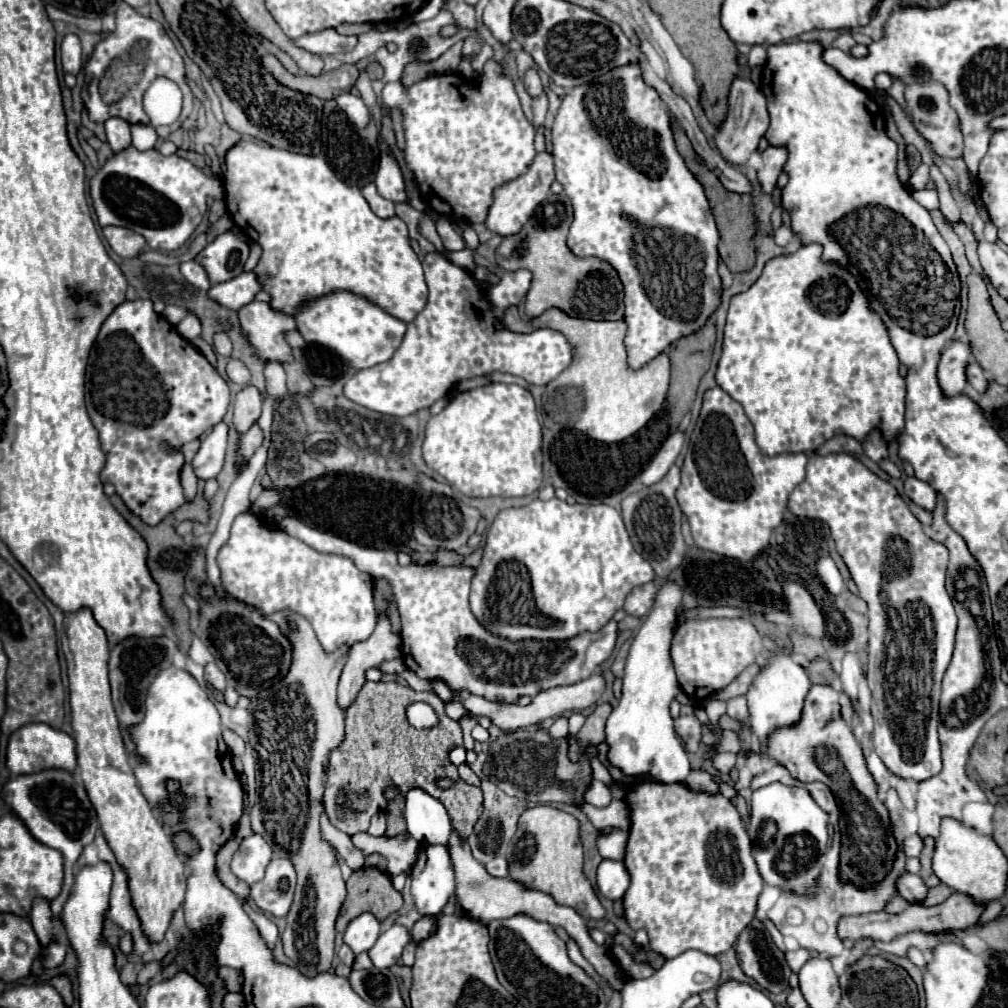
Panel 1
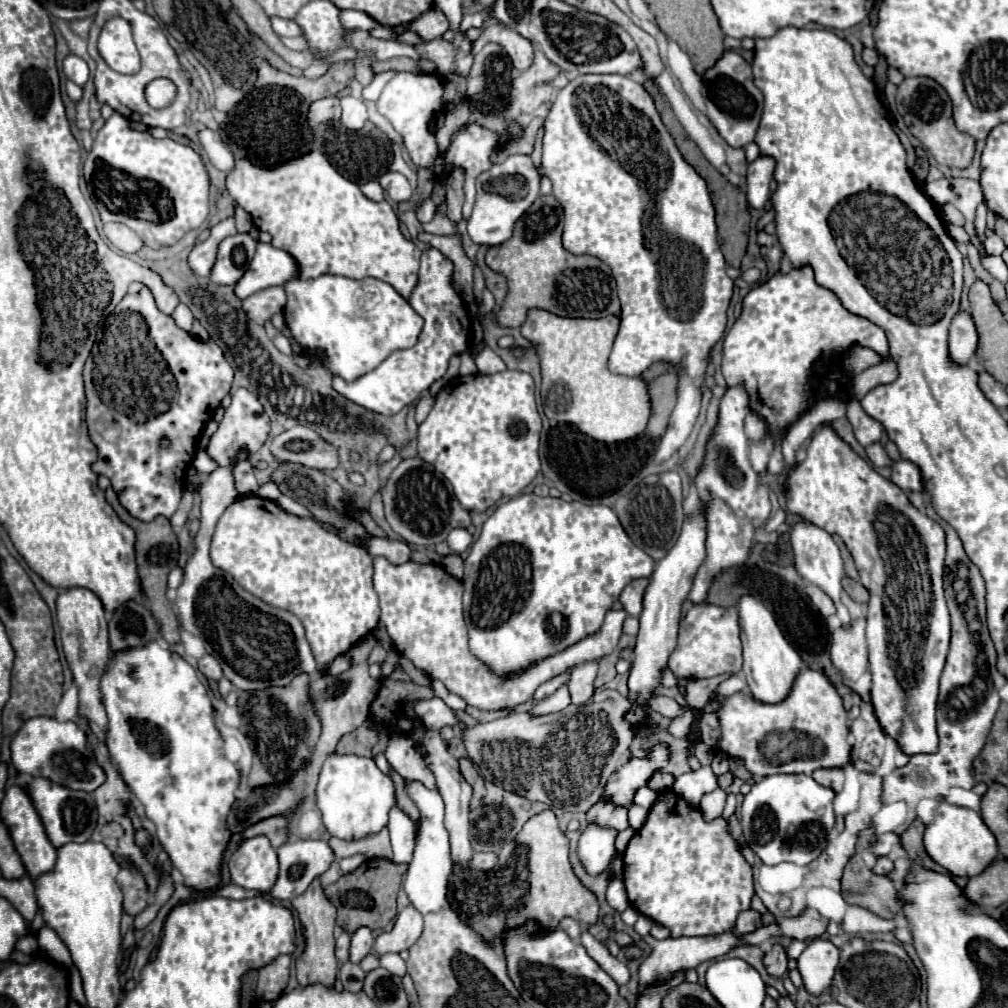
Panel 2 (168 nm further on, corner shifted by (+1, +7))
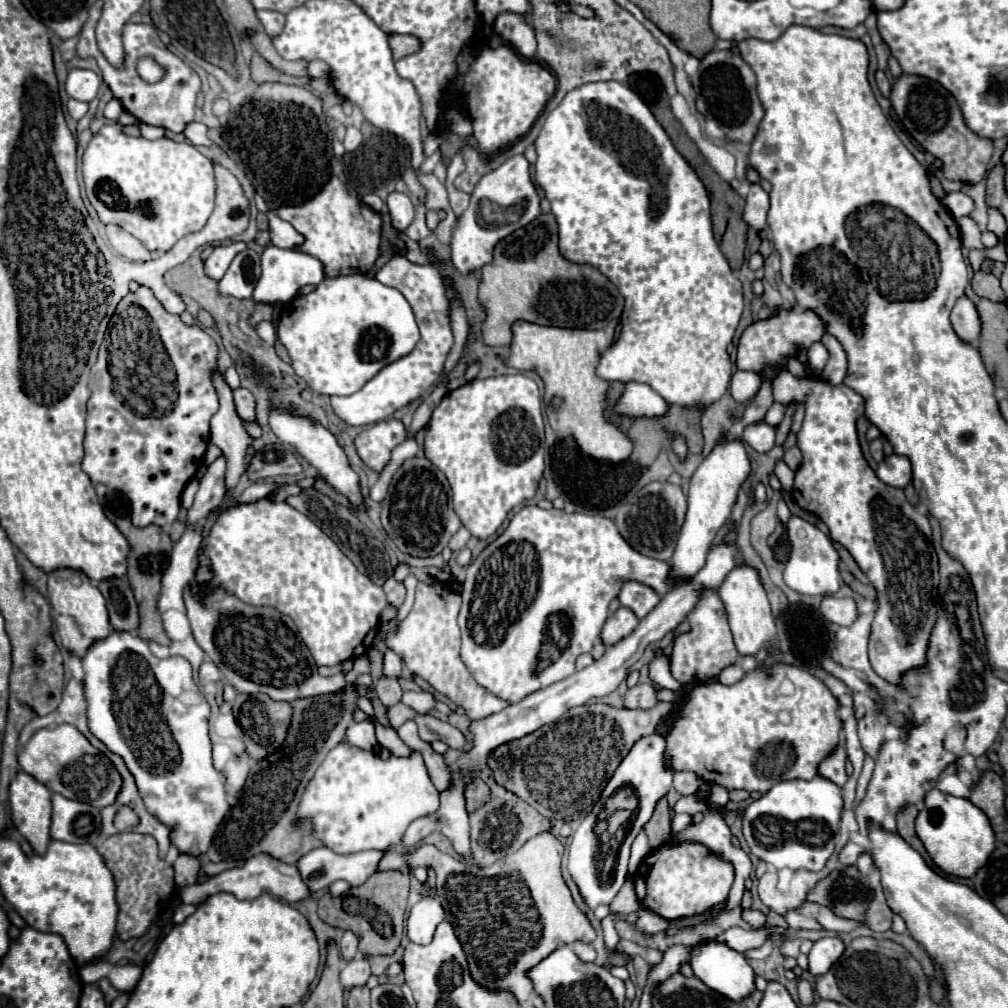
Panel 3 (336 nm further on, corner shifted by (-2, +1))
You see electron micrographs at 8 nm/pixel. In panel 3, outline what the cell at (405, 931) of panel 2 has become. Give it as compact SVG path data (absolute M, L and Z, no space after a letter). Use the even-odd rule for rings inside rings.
M427 896L417 902L407 920L407 936L415 944L429 944L433 940L435 928L445 920L445 912L437 898Z

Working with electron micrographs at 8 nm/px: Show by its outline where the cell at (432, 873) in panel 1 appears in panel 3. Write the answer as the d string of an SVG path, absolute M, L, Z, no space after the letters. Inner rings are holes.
M341 742L325 756L321 766L309 780L299 802L297 818L299 820L307 818L311 822L315 838L319 838L329 850L337 854L353 854L361 850L381 850L393 846L395 842L401 840L401 836L405 834L407 826L413 820L427 816L429 812L437 812L437 808L439 808L439 792L433 786L421 756L411 754L407 758L395 756L383 760L375 752L367 752L357 746L351 746L349 742Z

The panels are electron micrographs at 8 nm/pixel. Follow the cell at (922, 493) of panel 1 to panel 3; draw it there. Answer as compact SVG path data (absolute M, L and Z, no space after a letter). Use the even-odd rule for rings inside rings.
M891 454L877 464L877 476L895 488L905 488L911 482L911 464L905 456Z

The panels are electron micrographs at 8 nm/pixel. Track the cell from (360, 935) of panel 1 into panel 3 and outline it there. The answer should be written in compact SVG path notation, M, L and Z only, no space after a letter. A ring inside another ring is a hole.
M357 954L351 962L345 964L345 968L341 970L341 984L345 990L353 990L357 986L365 986L367 980L371 976L369 970L369 960L363 954Z

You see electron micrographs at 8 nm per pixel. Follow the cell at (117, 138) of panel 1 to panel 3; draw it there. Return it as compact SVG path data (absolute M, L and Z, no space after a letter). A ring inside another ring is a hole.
M117 98L107 102L107 106L105 106L105 118L107 120L117 120L121 116L121 112L123 112L123 106L121 106L121 102Z

